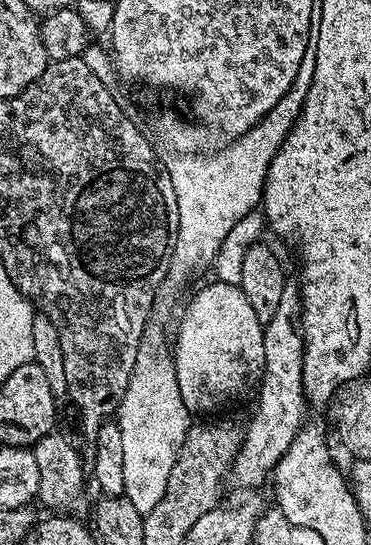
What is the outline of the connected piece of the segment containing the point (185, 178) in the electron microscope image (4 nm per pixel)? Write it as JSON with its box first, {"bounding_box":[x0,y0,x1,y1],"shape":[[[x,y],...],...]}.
{"bounding_box":[161,41,317,293],"shape":[[[311,41],[303,53],[299,73],[295,73],[295,81],[291,81],[287,93],[283,93],[283,97],[279,97],[271,110],[251,129],[247,129],[243,137],[231,141],[231,145],[222,151],[204,155],[173,153],[169,160],[164,160],[163,166],[171,177],[175,201],[179,205],[179,229],[169,271],[161,282],[162,290],[168,289],[175,293],[184,287],[184,279],[193,269],[208,268],[219,253],[219,245],[223,245],[223,237],[227,237],[227,233],[231,233],[239,221],[250,218],[254,214],[253,210],[258,210],[261,195],[265,192],[267,169],[283,145],[287,133],[301,116],[307,89],[311,89],[311,81],[315,77],[316,52],[317,44]]]}

